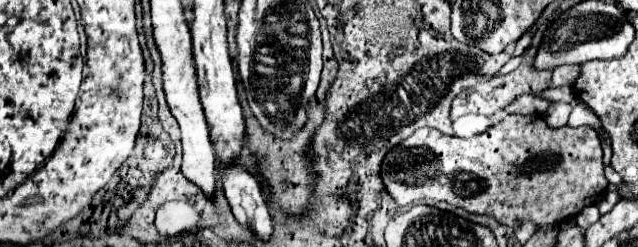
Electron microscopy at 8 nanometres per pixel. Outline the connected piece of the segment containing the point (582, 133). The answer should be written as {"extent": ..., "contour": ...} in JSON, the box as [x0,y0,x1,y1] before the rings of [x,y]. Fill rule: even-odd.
{"extent":[380,115,608,229],"contour":[[[508,115],[474,139],[450,137],[430,127],[416,129],[410,137],[384,155],[380,177],[386,193],[390,193],[398,205],[416,203],[422,199],[446,201],[470,213],[492,215],[498,223],[512,229],[526,221],[532,221],[538,227],[556,227],[562,221],[570,221],[580,209],[596,203],[608,187],[598,133],[592,127],[546,129],[546,121],[542,121],[540,115]]]}

